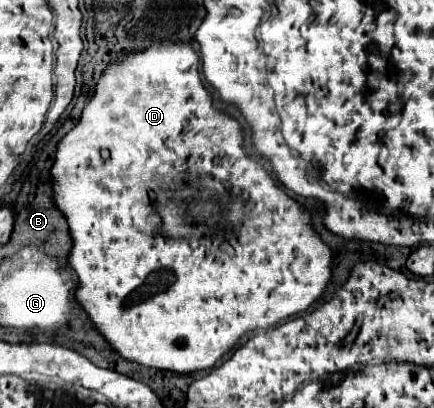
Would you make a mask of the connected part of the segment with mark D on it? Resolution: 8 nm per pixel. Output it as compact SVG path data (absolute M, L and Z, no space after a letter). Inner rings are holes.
M185 42L157 44L157 48L149 48L149 52L139 52L137 56L121 56L121 60L115 60L99 78L97 90L93 98L89 100L89 104L85 106L79 124L69 134L65 134L63 140L59 142L57 158L51 168L51 178L53 178L55 204L67 216L71 238L73 238L69 264L75 272L79 272L77 300L89 314L89 320L95 324L95 328L107 338L107 342L115 348L115 352L119 352L125 360L137 362L141 366L153 366L159 370L179 372L179 374L211 368L225 352L229 352L237 344L237 340L245 332L265 330L273 326L275 322L283 322L289 316L305 312L323 294L331 278L331 256L333 254L311 228L312 218L320 212L320 206L310 206L306 209L299 202L291 200L275 184L275 180L259 166L255 158L245 156L245 150L241 150L243 148L241 144L243 144L243 132L239 124L231 116L227 116L225 112L213 106L211 94L207 92L207 88L203 86L199 78L199 56ZM166 202L169 214L177 214L180 209L186 210L186 214L194 214L194 220L202 222L191 224L191 238L169 238L161 232L163 222L159 209L161 203Z

